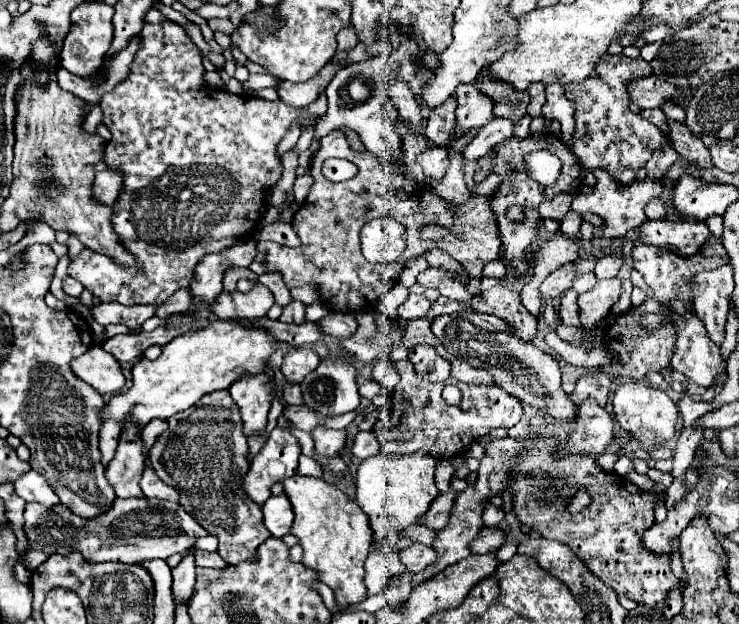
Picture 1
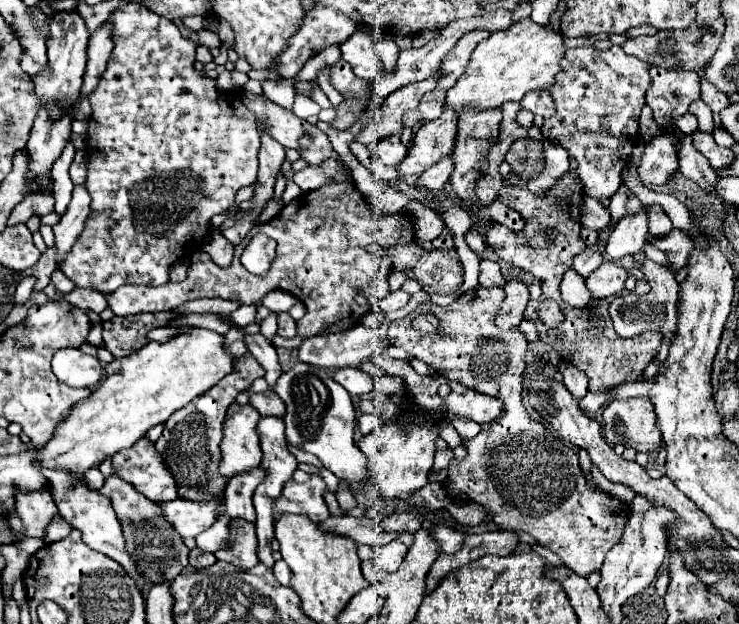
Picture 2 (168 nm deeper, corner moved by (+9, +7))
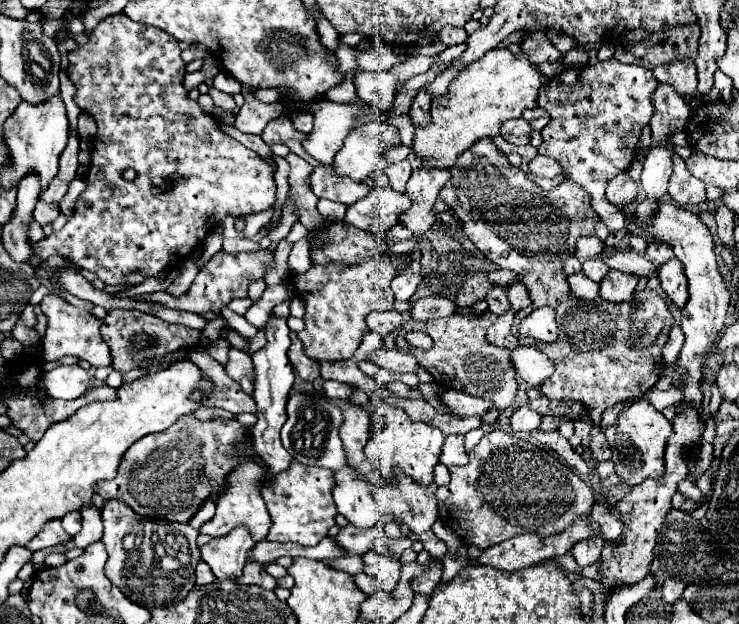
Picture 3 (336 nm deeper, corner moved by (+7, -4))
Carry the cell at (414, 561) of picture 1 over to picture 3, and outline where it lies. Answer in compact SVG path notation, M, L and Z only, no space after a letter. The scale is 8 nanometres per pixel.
M366 552L364 556L364 572L376 576L382 580L384 576L384 590L394 590L400 574L402 574L402 562L394 554L382 554L382 552Z

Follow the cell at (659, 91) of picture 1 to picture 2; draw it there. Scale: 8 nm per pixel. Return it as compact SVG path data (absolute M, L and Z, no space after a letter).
M652 67L652 87L650 93L646 93L646 105L652 109L652 117L658 125L666 125L666 121L678 119L696 99L700 99L700 77L696 71Z

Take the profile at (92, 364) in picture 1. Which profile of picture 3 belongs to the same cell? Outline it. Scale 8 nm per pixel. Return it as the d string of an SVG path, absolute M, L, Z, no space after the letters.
M62 364L46 372L46 376L42 378L42 384L48 396L72 400L86 394L86 390L90 388L90 374L78 364L70 364L70 366Z

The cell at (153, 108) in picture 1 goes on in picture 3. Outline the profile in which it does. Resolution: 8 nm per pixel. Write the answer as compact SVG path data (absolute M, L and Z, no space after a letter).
M124 12L120 14L112 14L112 16L106 16L104 20L98 22L98 26L92 30L90 34L90 40L80 46L78 50L70 52L68 54L68 72L70 72L70 80L74 82L78 94L76 94L76 100L78 100L78 106L82 108L82 112L90 114L94 120L96 120L96 126L98 126L98 132L96 136L92 138L92 162L90 162L90 168L84 176L84 182L86 182L86 190L80 194L78 202L76 202L76 210L74 210L74 216L66 222L66 226L54 234L50 234L48 238L40 240L40 244L34 244L32 246L32 256L28 262L32 262L32 258L38 258L38 260L48 260L52 254L60 254L64 258L68 258L70 262L78 264L80 268L86 268L90 272L94 272L106 286L124 286L124 288L132 288L132 284L126 280L128 274L144 274L146 278L152 278L152 276L158 276L160 272L164 270L170 270L174 266L178 266L182 260L186 260L188 256L192 256L194 250L202 248L206 236L214 224L222 222L226 216L234 216L238 218L240 214L254 214L254 212L262 212L262 210L268 210L274 206L276 202L276 182L274 182L274 170L270 168L270 164L254 150L242 146L238 140L234 140L232 136L228 136L226 132L222 132L218 120L204 112L202 106L198 104L198 100L192 100L188 98L188 92L182 84L184 80L184 62L180 58L180 48L178 48L178 40L168 36L166 32L158 30L158 28L152 28L152 26L146 26L146 24L138 24L138 22L132 22L128 16L124 16Z

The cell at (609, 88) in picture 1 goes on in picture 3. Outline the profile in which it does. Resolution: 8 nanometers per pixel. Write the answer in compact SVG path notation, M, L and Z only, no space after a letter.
M610 58L606 62L598 62L594 66L570 66L562 70L558 76L548 78L538 96L538 106L542 106L550 114L550 124L542 130L542 144L538 148L538 154L550 156L558 160L562 170L572 178L578 186L584 184L584 190L592 196L592 208L602 218L602 222L610 230L622 230L624 228L624 212L618 210L608 202L604 196L608 180L612 176L626 172L630 168L628 160L636 154L636 144L640 140L642 128L650 124L652 118L652 92L656 90L656 78L652 76L652 70L636 64L622 64L616 58Z

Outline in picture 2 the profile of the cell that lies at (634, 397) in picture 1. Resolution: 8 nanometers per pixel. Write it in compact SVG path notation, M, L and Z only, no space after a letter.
M642 397L610 401L604 407L602 437L622 447L632 447L642 453L658 451L662 445L662 433L656 425L656 413L652 401Z

